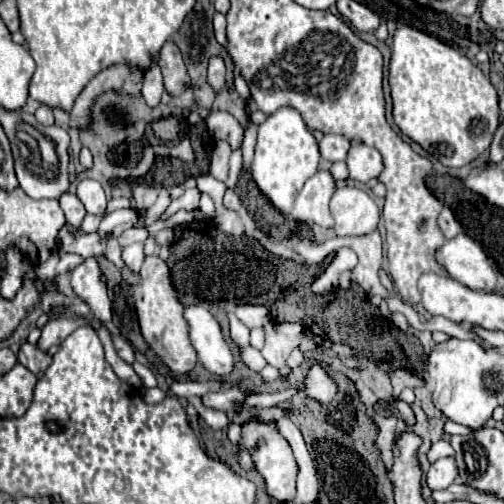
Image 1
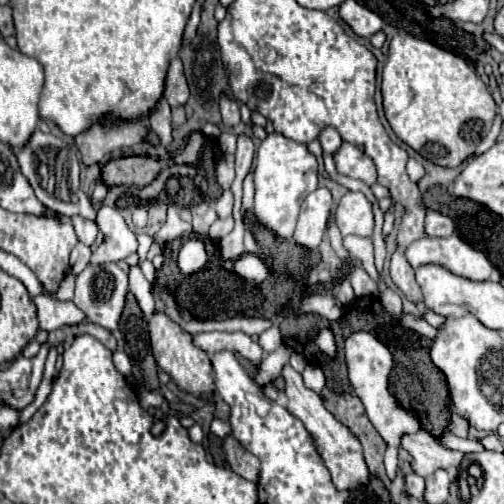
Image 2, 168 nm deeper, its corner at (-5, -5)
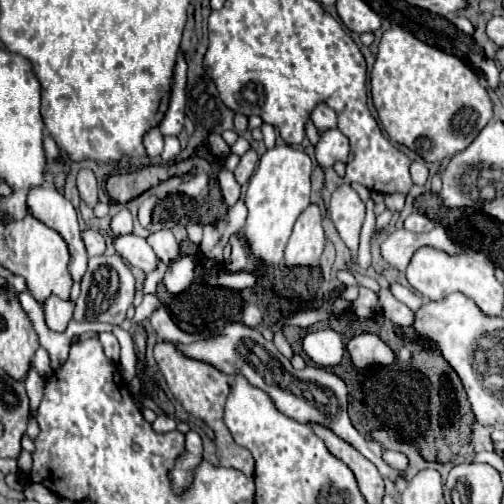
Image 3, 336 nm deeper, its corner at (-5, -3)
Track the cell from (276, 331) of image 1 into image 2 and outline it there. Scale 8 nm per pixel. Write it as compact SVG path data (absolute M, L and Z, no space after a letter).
M284 366L282 368L282 376L286 380L286 398L288 398L288 412L294 414L296 418L300 418L304 422L304 426L310 430L310 434L316 440L316 448L320 452L320 456L324 458L326 468L332 474L334 484L340 490L354 489L358 486L366 486L370 480L370 472L368 466L364 462L364 452L362 452L362 444L360 440L350 432L348 426L344 426L340 420L336 420L322 404L322 398L308 390L302 382L302 376L292 368L292 366Z

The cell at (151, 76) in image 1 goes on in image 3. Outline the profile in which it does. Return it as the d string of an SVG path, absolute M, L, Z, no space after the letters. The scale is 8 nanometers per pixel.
M164 136L164 152L162 162L172 162L180 154L180 142L176 136Z

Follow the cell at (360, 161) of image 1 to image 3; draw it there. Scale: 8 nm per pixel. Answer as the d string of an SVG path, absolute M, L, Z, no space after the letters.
M338 130L320 132L320 142L316 144L316 160L324 168L332 168L336 162L348 162L350 156L350 142Z

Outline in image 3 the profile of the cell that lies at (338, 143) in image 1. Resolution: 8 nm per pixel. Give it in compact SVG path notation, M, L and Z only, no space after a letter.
M318 104L312 112L312 122L320 132L330 130L330 128L336 128L336 114L326 104Z

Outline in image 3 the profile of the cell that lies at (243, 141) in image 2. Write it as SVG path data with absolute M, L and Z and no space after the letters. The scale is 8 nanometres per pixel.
M250 148L250 150L240 158L240 164L238 164L236 170L234 170L236 182L238 182L238 184L246 184L246 182L250 180L250 176L252 176L256 164L258 164L258 154Z

